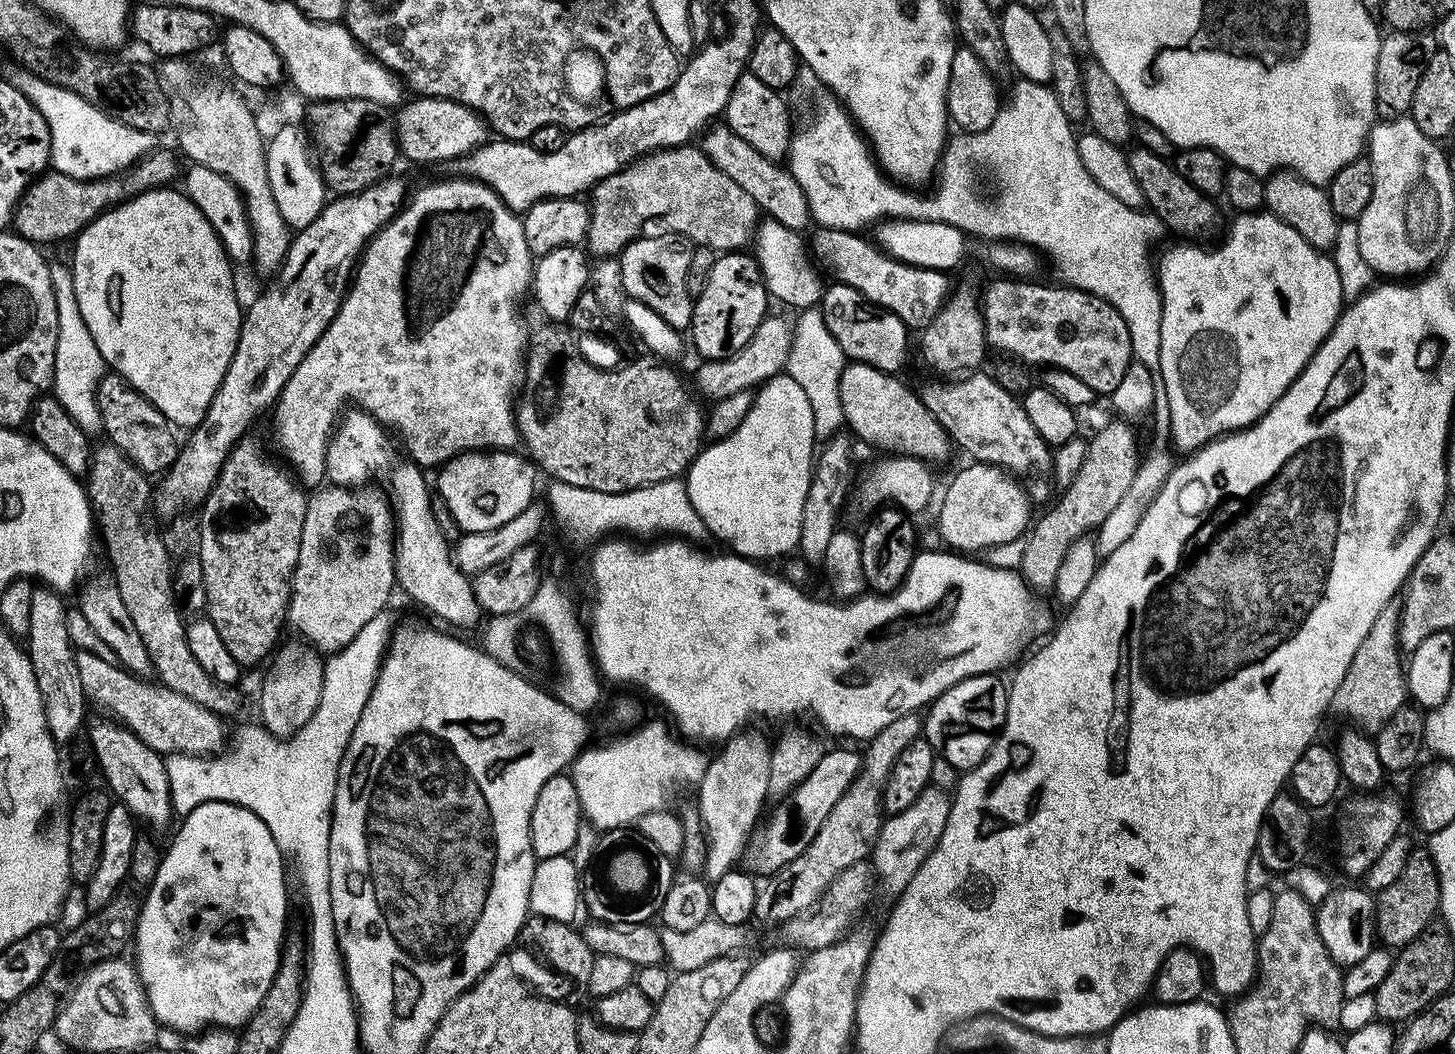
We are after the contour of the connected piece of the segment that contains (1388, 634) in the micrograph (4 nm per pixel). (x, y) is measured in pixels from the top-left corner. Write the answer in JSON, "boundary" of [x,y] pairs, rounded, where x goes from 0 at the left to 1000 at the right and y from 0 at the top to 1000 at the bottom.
{"boundary":[[[956,573],[944,588],[942,601],[933,613],[922,648],[917,657],[913,675],[925,679],[936,688],[940,695],[945,696],[968,664],[967,642],[962,614],[962,576]]]}

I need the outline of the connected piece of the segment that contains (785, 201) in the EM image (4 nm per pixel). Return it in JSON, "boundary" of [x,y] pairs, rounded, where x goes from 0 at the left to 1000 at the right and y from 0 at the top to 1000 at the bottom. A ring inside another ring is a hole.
{"boundary":[[[492,116],[483,126],[482,141],[488,154],[496,161],[505,175],[513,180],[520,194],[522,200],[526,206],[534,209],[543,218],[552,221],[555,213],[559,212],[557,192],[554,192],[554,184],[551,184],[551,176],[548,176],[548,169],[542,163],[538,155],[526,150],[515,139],[515,135],[507,131],[504,123],[497,116]]]}

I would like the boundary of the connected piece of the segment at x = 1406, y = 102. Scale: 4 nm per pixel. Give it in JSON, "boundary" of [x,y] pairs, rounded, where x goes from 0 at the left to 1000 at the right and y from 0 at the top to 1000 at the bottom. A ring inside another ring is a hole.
{"boundary":[[[955,29],[949,37],[946,64],[946,109],[948,114],[962,114],[970,104],[972,89],[978,67],[988,47],[988,38],[984,29]]]}

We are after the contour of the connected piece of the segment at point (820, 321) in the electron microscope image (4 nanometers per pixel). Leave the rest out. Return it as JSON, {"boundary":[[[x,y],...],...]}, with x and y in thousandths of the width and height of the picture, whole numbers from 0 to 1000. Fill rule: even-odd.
{"boundary":[[[563,291],[553,292],[549,300],[550,305],[546,305],[544,312],[544,327],[540,353],[546,359],[546,362],[548,362],[548,366],[551,366],[554,378],[557,378],[562,415],[571,416],[578,409],[577,402],[581,401],[577,360],[581,348],[581,339],[579,328],[573,324],[573,317],[570,317]]]}

